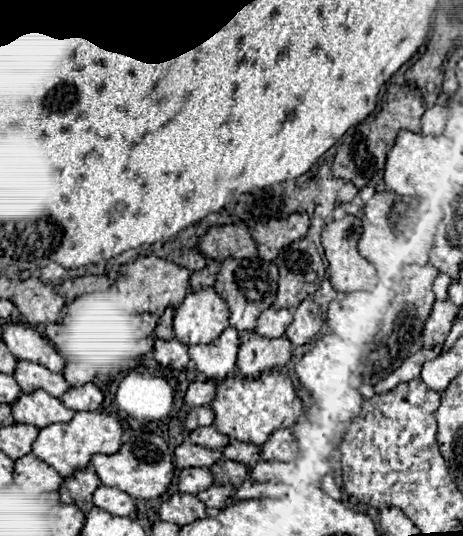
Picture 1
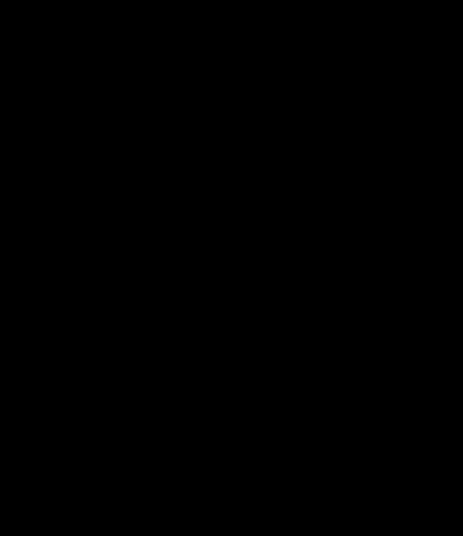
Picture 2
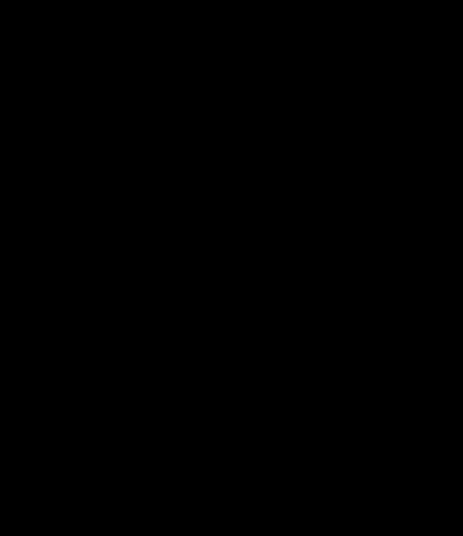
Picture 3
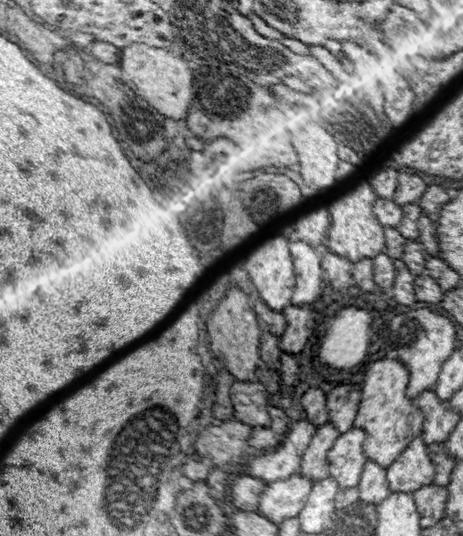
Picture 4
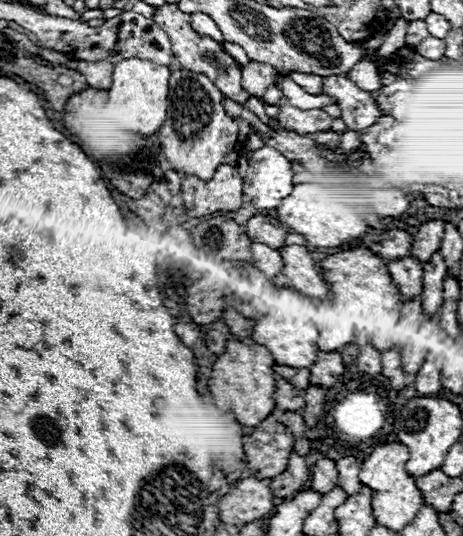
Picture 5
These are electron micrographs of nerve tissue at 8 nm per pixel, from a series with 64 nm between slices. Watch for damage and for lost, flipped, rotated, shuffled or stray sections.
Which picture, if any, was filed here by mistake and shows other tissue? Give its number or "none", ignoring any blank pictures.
none

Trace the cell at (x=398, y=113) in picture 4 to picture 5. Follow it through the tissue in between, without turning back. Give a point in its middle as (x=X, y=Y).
(x=360, y=113)

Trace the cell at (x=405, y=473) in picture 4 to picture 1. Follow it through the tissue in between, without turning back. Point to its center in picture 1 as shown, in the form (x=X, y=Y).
(x=34, y=477)

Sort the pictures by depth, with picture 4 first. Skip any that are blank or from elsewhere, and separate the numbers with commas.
4, 1, 5

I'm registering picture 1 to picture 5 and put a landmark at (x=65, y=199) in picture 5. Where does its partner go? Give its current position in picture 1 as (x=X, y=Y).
(x=311, y=109)

